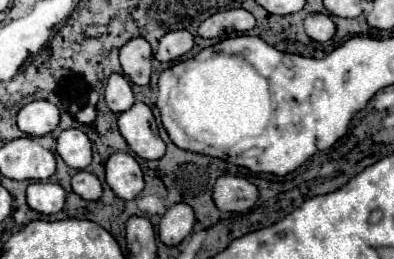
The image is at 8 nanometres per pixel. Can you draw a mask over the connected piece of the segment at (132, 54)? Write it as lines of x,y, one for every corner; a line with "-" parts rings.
130,39
120,49
120,63
124,73
136,85
148,85
152,75
152,49
146,39

